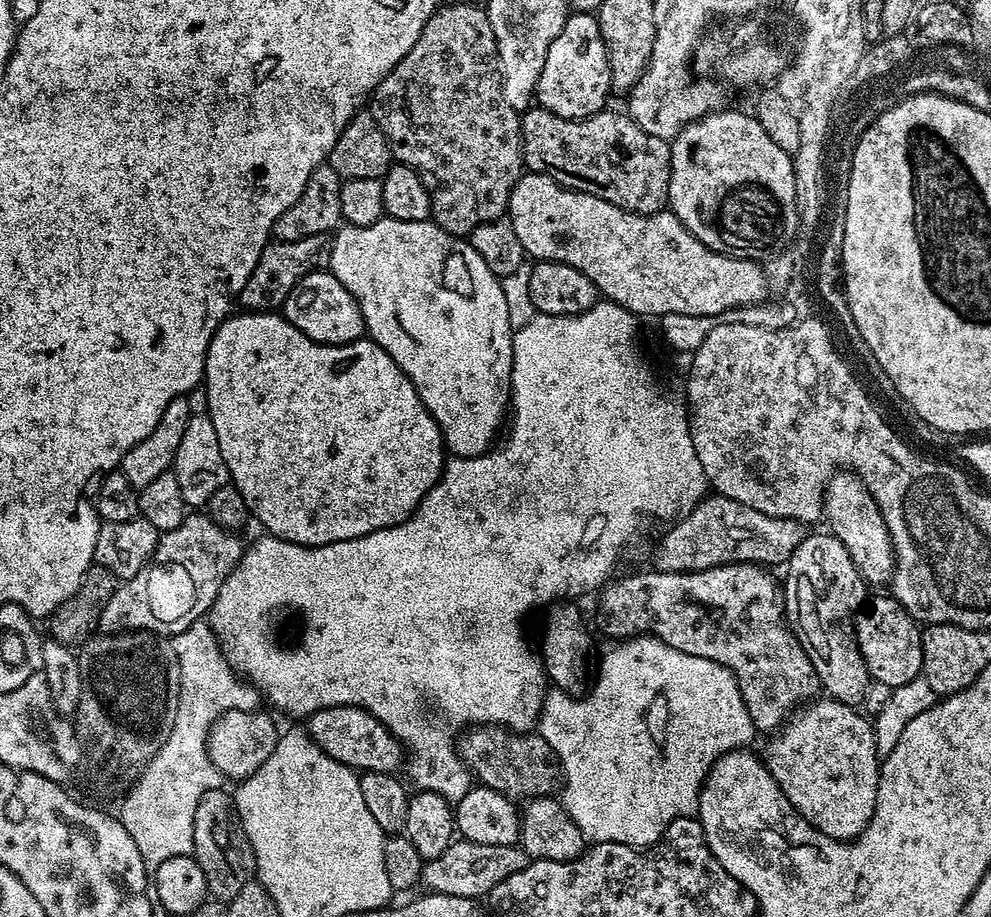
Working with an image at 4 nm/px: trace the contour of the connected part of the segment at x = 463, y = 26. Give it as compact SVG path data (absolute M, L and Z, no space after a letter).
M445 3L437 8L436 13L426 22L418 42L414 42L414 46L404 55L402 62L398 62L398 66L394 66L390 70L390 74L386 74L386 78L382 78L382 82L370 97L370 111L373 118L377 120L382 134L388 139L393 157L399 163L413 168L418 174L418 178L422 178L422 186L426 186L426 190L430 194L431 219L439 228L446 230L451 236L464 238L478 226L482 226L491 220L501 219L508 211L508 199L514 190L514 186L521 178L522 169L525 167L524 147L520 141L522 116L521 113L514 110L514 106L510 106L510 102L506 102L506 94L502 94L496 59L496 39L494 38L494 30L490 26L487 11L481 5L479 8L476 4L447 4Z

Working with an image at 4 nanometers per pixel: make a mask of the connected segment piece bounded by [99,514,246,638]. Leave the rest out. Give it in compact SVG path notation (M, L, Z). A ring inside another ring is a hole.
M207 514L201 516L185 515L183 522L174 530L161 535L151 561L145 568L138 570L134 578L117 583L106 610L102 610L99 631L104 634L114 632L154 632L158 636L171 638L186 631L192 624L199 624L209 615L219 587L246 549L245 541L240 541L235 531L216 524Z

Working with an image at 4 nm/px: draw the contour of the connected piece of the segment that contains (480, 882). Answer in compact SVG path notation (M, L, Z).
M463 838L453 839L450 847L442 850L438 858L425 860L422 884L429 893L437 896L461 896L475 901L476 896L487 897L488 891L498 882L510 878L510 874L518 874L530 863L524 849L511 844L510 846L482 846L478 842L470 842Z

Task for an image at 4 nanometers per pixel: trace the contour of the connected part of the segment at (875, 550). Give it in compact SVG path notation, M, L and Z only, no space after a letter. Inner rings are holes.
M839 470L830 477L825 487L823 519L828 520L831 535L846 546L854 566L858 566L860 576L869 585L884 584L891 581L896 570L896 551L892 548L892 539L886 522L878 510L878 502L870 490L851 470Z

